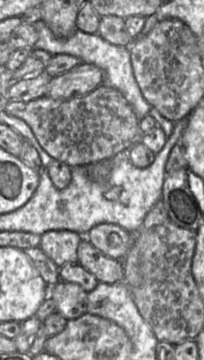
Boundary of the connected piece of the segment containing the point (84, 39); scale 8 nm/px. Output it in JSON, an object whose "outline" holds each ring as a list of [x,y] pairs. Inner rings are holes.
{"outline":[[[42,20],[32,23],[32,25],[39,34],[39,39],[33,48],[45,50],[52,56],[57,54],[72,55],[80,58],[83,63],[96,65],[104,72],[104,82],[102,85],[119,90],[133,108],[139,121],[149,113],[152,106],[144,98],[134,77],[129,47],[111,44],[98,33],[89,34],[79,29],[70,38],[59,39],[55,37]]]}

